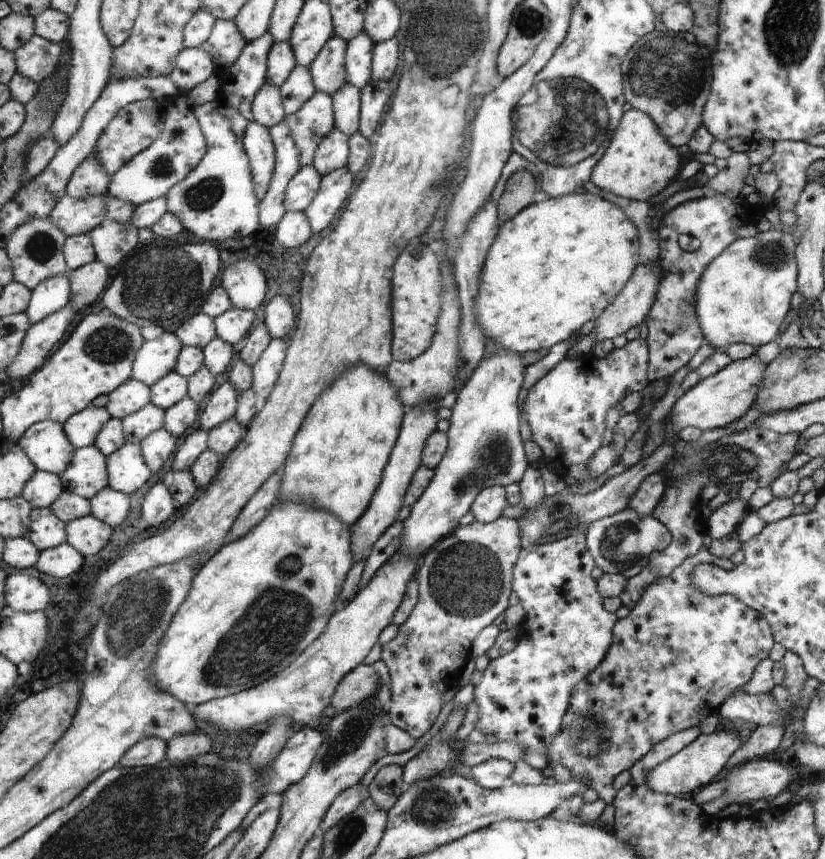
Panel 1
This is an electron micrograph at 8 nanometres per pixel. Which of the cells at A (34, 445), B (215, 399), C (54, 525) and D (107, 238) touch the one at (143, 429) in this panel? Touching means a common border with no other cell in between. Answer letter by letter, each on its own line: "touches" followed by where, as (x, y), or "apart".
A: apart
B: apart
C: apart
D: apart

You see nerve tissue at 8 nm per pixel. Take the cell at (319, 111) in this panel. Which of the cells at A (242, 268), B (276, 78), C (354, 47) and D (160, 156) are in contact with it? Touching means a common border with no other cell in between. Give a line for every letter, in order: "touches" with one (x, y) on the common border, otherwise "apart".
A: apart
B: apart
C: apart
D: apart

